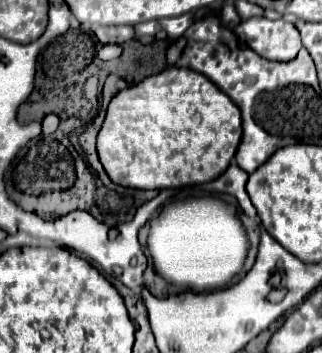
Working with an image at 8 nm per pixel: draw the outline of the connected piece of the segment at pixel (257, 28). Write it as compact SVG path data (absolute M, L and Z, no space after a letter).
M254 17L242 21L236 27L236 35L246 41L250 49L270 61L294 59L302 49L298 29L284 19L270 21L266 17Z

